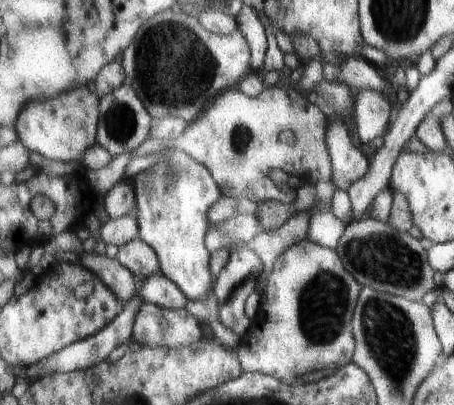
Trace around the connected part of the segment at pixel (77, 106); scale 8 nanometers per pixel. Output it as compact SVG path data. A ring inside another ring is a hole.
M88 87L70 89L57 97L30 101L18 117L17 131L21 141L34 152L52 160L79 161L96 145L98 98Z

